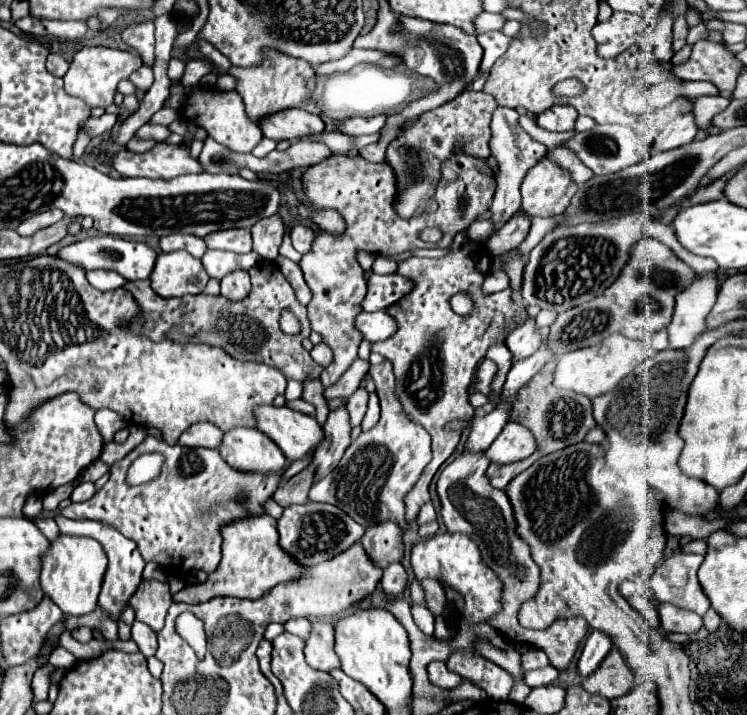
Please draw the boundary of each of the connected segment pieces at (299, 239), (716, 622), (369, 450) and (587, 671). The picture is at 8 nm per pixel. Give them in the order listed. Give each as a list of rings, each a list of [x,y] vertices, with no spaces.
[[[293,225],[291,231],[291,241],[293,241],[293,247],[299,251],[299,253],[307,253],[311,249],[311,241],[313,241],[313,229],[309,225]]]
[[[709,609],[709,611],[703,615],[703,623],[705,623],[705,627],[713,633],[713,631],[717,631],[719,625],[721,625],[721,615],[717,615],[717,611]]]
[[[389,361],[381,365],[371,365],[371,377],[377,387],[377,397],[381,403],[381,419],[371,431],[363,431],[347,447],[341,463],[321,481],[317,481],[309,491],[309,501],[331,503],[341,507],[359,525],[373,525],[379,521],[395,521],[405,527],[405,505],[403,495],[415,485],[423,467],[431,459],[431,437],[421,427],[411,423],[393,393],[395,377]]]
[[[591,631],[591,635],[585,641],[579,663],[577,663],[581,677],[591,675],[599,667],[603,657],[609,653],[609,649],[611,649],[611,639],[607,635],[603,635],[601,631]]]

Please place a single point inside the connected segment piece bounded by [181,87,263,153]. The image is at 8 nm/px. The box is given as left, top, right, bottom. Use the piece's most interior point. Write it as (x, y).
(222, 115)

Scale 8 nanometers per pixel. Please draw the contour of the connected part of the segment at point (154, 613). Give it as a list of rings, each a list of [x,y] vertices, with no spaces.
[[[143,579],[129,599],[129,607],[135,609],[135,619],[147,623],[153,631],[163,628],[163,619],[173,603],[168,582]]]

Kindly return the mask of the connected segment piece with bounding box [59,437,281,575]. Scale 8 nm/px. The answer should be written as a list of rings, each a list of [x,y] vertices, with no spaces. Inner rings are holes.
[[[147,437],[129,455],[111,465],[109,481],[101,491],[87,501],[71,503],[59,513],[71,519],[93,519],[115,527],[119,533],[137,543],[146,563],[156,561],[171,575],[195,569],[209,575],[219,565],[219,545],[223,541],[221,527],[225,527],[225,523],[245,519],[245,515],[263,515],[263,505],[273,497],[279,481],[281,473],[253,475],[231,469],[217,449],[167,445],[155,437]],[[143,453],[161,453],[165,461],[159,477],[133,487],[125,481],[127,469]]]

